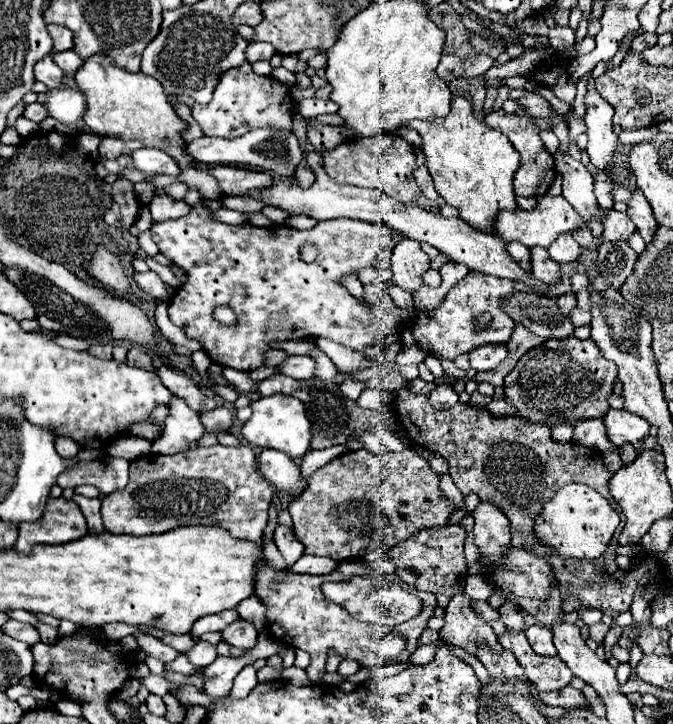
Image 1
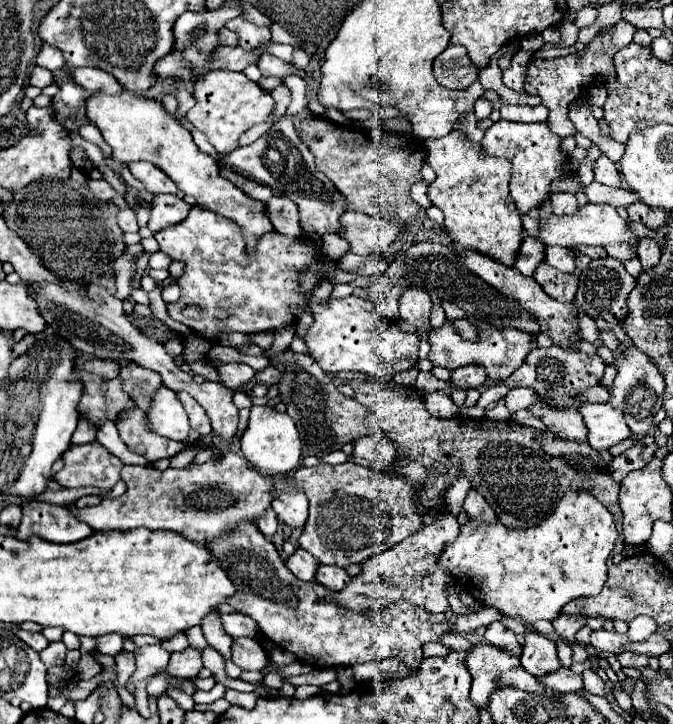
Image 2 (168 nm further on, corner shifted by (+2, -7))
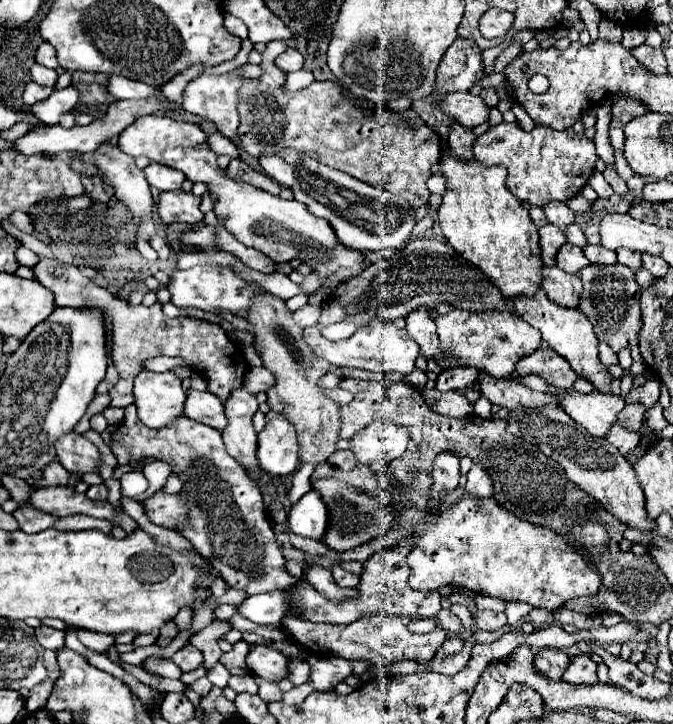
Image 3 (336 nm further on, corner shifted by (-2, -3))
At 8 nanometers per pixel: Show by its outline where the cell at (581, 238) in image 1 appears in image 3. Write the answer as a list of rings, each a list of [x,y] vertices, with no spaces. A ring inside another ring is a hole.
[[[587,245],[583,251],[591,263],[615,263],[615,251],[603,249],[601,245]]]

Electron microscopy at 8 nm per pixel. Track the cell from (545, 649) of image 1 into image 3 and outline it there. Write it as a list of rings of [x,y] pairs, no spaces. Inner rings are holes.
[[[539,649],[535,653],[535,669],[543,675],[547,675],[549,679],[559,681],[563,671],[569,665],[569,655],[561,649]]]

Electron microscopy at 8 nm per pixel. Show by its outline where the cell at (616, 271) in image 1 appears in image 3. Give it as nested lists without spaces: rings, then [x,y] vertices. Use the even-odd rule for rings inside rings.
[[[591,263],[581,271],[583,279],[583,293],[579,297],[579,311],[583,311],[591,323],[593,331],[599,341],[605,341],[615,353],[623,347],[637,345],[637,335],[639,335],[639,291],[641,287],[635,281],[635,273],[621,263],[613,265],[601,265],[601,263]]]

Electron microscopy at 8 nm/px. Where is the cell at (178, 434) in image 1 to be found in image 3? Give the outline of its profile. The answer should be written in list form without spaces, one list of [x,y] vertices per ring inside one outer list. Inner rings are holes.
[[[143,369],[135,377],[133,395],[139,419],[151,429],[167,427],[183,415],[185,391],[173,371],[158,373]]]

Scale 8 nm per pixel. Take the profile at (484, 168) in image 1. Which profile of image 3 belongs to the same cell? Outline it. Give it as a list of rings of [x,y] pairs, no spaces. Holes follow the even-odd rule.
[[[443,155],[439,161],[441,173],[447,181],[437,219],[443,235],[459,255],[491,275],[503,295],[533,295],[539,289],[541,263],[539,263],[539,235],[529,211],[519,199],[511,195],[505,185],[507,171],[503,167],[487,167],[477,159],[457,159]]]

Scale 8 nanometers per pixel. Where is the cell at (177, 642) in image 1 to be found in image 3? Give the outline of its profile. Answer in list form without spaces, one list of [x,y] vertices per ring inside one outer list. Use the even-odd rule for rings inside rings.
[[[183,607],[177,615],[175,615],[175,625],[181,629],[181,631],[187,631],[191,627],[191,619],[193,619],[193,609],[191,607]]]

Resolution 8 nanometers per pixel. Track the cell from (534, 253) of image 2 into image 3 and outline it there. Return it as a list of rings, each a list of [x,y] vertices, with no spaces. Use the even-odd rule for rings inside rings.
[[[551,223],[539,229],[539,247],[541,247],[541,261],[545,267],[555,265],[555,251],[565,243],[565,235]]]

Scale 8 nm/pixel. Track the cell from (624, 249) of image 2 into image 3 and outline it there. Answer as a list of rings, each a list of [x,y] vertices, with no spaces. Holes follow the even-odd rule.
[[[621,247],[621,249],[617,251],[617,261],[623,263],[623,265],[627,265],[627,267],[631,267],[633,271],[637,271],[637,269],[641,267],[641,253]]]

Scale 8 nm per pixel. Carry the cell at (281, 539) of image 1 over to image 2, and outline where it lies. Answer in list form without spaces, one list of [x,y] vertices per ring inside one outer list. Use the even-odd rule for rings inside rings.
[[[297,549],[289,559],[287,559],[287,569],[301,581],[309,581],[309,583],[317,583],[315,579],[315,571],[319,567],[319,561],[307,553],[305,549]]]

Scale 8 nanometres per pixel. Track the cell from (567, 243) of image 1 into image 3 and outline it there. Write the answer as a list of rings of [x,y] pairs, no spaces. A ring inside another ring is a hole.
[[[565,243],[559,249],[559,253],[555,257],[555,263],[557,263],[559,269],[563,269],[567,273],[579,273],[583,267],[589,265],[587,257],[583,255],[583,249],[581,247],[575,247],[571,243]]]

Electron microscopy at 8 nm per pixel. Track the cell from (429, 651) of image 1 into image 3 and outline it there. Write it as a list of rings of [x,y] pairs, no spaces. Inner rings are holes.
[[[309,655],[305,661],[311,665],[309,683],[315,687],[315,691],[329,691],[341,679],[353,673],[351,661],[333,655]]]

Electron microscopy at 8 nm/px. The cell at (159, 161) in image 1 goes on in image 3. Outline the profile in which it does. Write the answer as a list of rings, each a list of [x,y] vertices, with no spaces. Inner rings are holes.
[[[149,163],[143,171],[145,171],[145,177],[147,177],[147,183],[151,187],[155,187],[157,191],[175,191],[185,181],[181,171],[175,171],[171,167],[167,167],[167,165]]]

